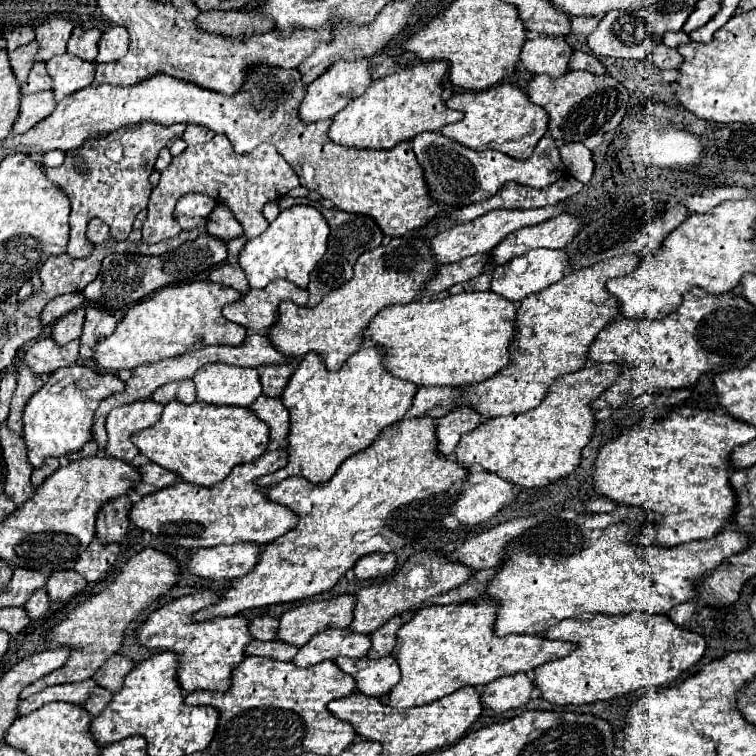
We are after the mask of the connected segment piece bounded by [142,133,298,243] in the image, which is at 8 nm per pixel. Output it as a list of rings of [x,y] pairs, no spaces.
[[[218,133],[208,143],[186,147],[184,153],[174,157],[172,163],[162,171],[160,183],[150,195],[148,219],[142,225],[142,241],[160,243],[164,239],[176,237],[182,231],[180,223],[174,217],[174,207],[184,193],[204,193],[218,205],[232,209],[234,217],[244,227],[246,239],[254,239],[268,227],[268,221],[262,217],[262,207],[272,199],[280,199],[296,185],[296,173],[270,143],[258,145],[248,155],[240,155],[232,149],[228,137],[224,133]]]

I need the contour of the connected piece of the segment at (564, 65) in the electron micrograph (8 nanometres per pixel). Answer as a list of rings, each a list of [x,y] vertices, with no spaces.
[[[540,35],[528,39],[522,47],[520,63],[530,73],[544,73],[550,77],[562,77],[568,73],[568,63],[574,49],[564,37]]]

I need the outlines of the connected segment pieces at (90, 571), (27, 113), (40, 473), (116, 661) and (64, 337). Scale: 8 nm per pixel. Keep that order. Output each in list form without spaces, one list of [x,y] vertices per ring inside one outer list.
[[[96,537],[92,541],[92,545],[88,545],[88,549],[84,551],[84,557],[80,557],[80,561],[76,563],[74,571],[78,575],[82,575],[88,583],[96,583],[110,571],[110,567],[116,563],[118,555],[120,555],[118,543],[104,545]]]
[[[40,91],[34,95],[22,95],[20,99],[20,117],[12,133],[26,133],[30,127],[50,117],[56,109],[56,99],[52,91]]]
[[[48,459],[42,467],[34,469],[34,473],[32,473],[32,485],[34,487],[40,487],[58,467],[60,467],[60,461],[58,459]]]
[[[114,655],[108,659],[108,663],[104,665],[104,669],[98,669],[98,673],[94,675],[96,683],[112,693],[120,691],[124,685],[124,677],[136,667],[136,663],[130,657],[124,655]]]
[[[78,307],[72,313],[68,313],[68,315],[64,315],[64,317],[60,317],[56,321],[56,325],[52,327],[50,337],[58,345],[66,345],[66,343],[70,343],[70,341],[74,341],[74,339],[80,337],[82,323],[84,323],[84,307]]]

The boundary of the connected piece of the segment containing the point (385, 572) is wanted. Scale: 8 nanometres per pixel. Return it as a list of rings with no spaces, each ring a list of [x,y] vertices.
[[[370,553],[354,565],[354,573],[358,579],[378,579],[392,575],[394,567],[396,567],[394,553]]]

